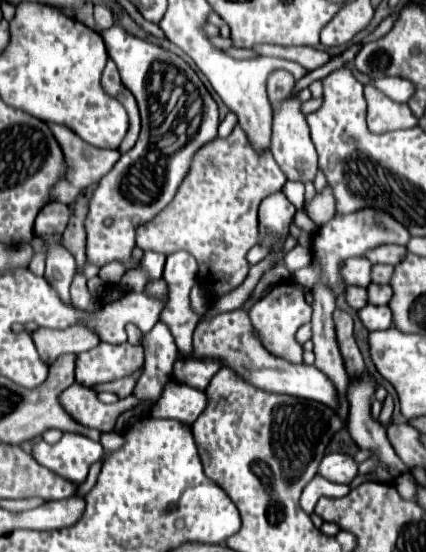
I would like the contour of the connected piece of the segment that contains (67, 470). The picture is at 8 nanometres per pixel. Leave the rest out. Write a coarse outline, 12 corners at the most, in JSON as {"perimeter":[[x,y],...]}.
{"perimeter":[[64,434],[34,446],[38,464],[78,484],[102,456],[100,442]]}

